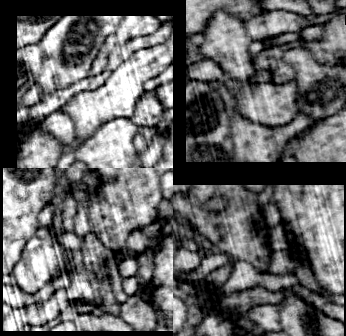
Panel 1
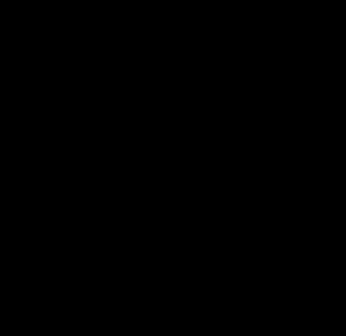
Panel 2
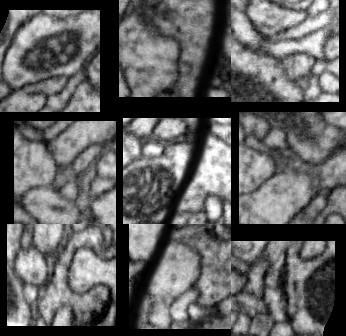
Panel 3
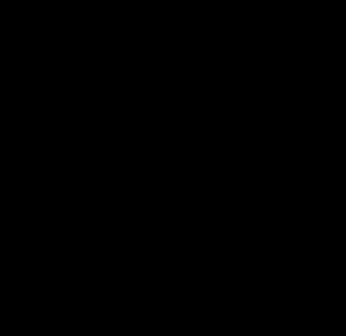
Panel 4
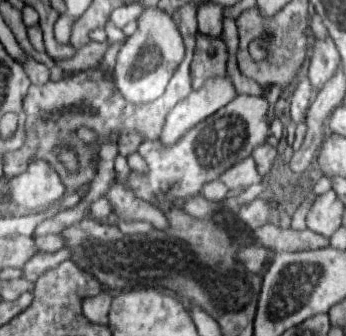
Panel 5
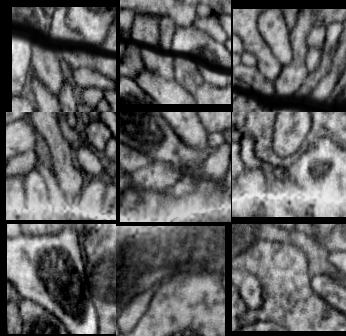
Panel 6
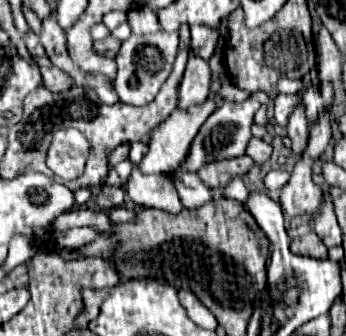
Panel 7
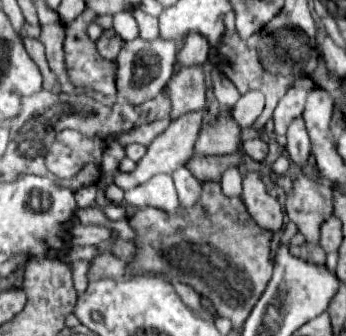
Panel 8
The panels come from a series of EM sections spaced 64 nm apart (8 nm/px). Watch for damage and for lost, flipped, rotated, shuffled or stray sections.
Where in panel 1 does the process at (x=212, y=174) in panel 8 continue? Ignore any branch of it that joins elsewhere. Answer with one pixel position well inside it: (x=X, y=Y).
(x=148, y=109)

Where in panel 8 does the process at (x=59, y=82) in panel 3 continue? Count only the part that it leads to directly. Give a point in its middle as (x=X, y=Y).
(x=308, y=253)

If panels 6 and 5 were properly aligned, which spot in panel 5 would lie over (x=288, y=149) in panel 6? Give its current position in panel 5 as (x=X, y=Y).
(x=70, y=175)

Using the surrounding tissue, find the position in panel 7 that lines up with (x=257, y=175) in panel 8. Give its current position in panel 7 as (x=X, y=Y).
(x=257, y=175)

